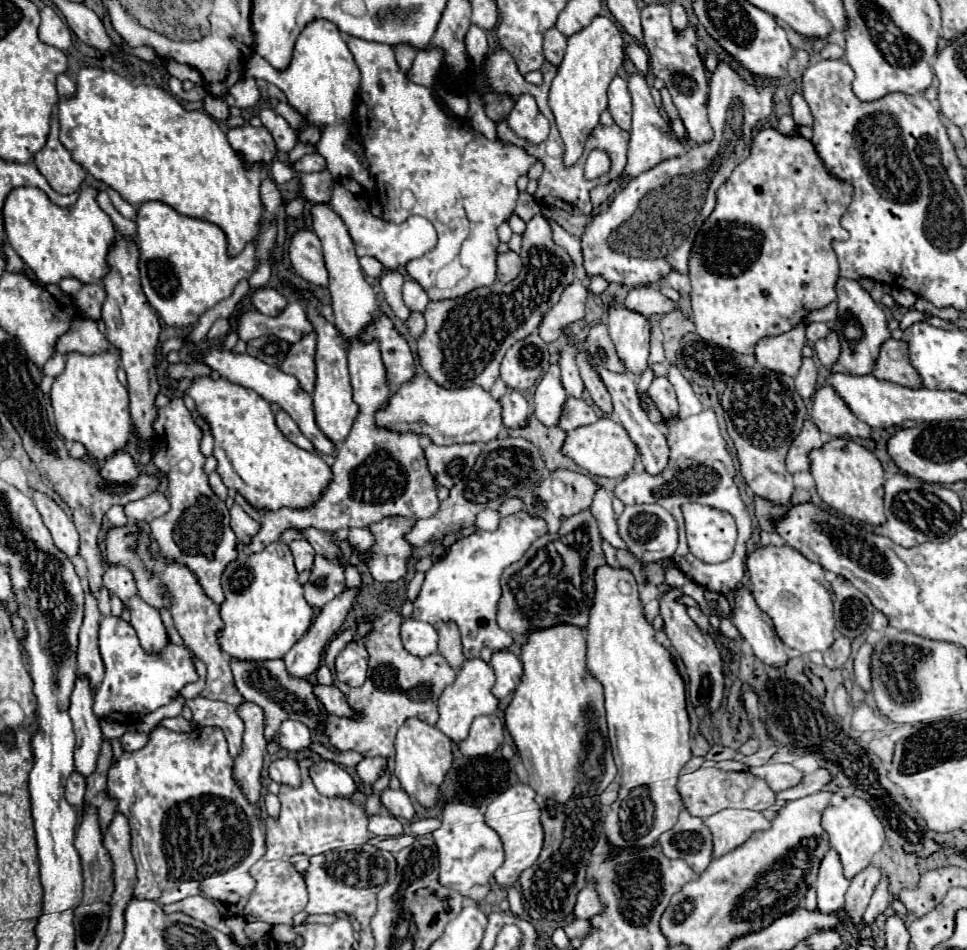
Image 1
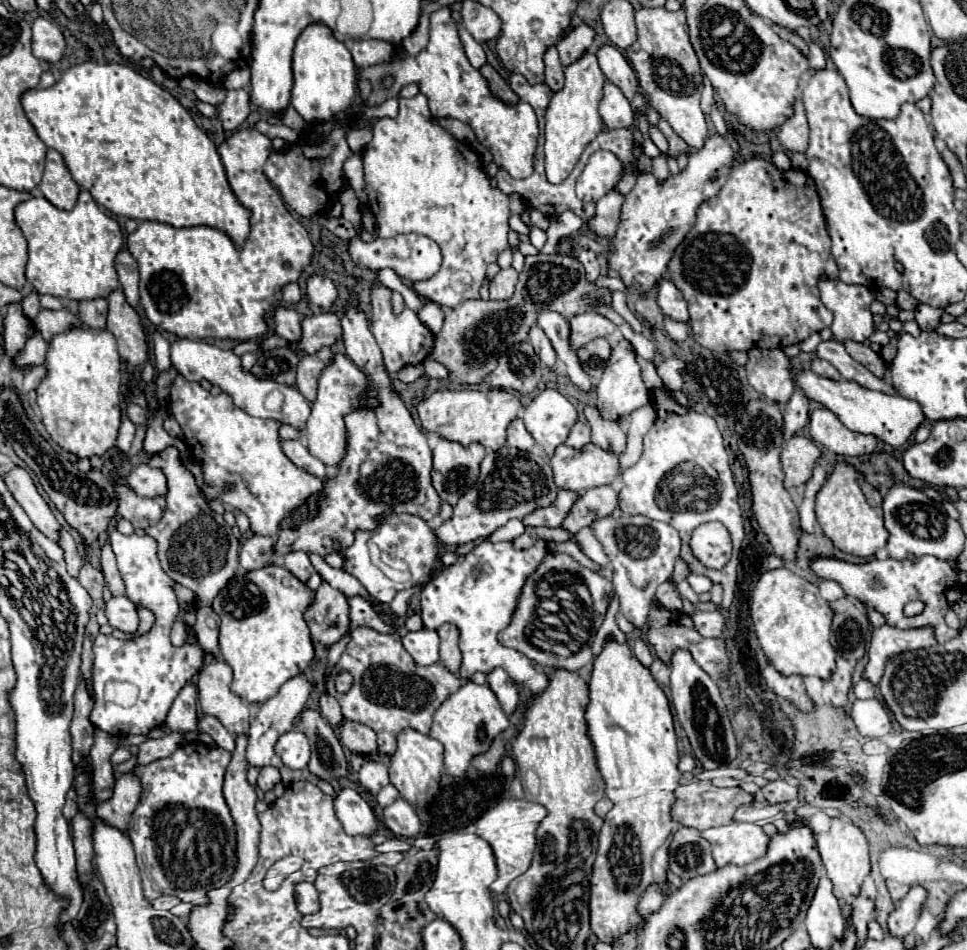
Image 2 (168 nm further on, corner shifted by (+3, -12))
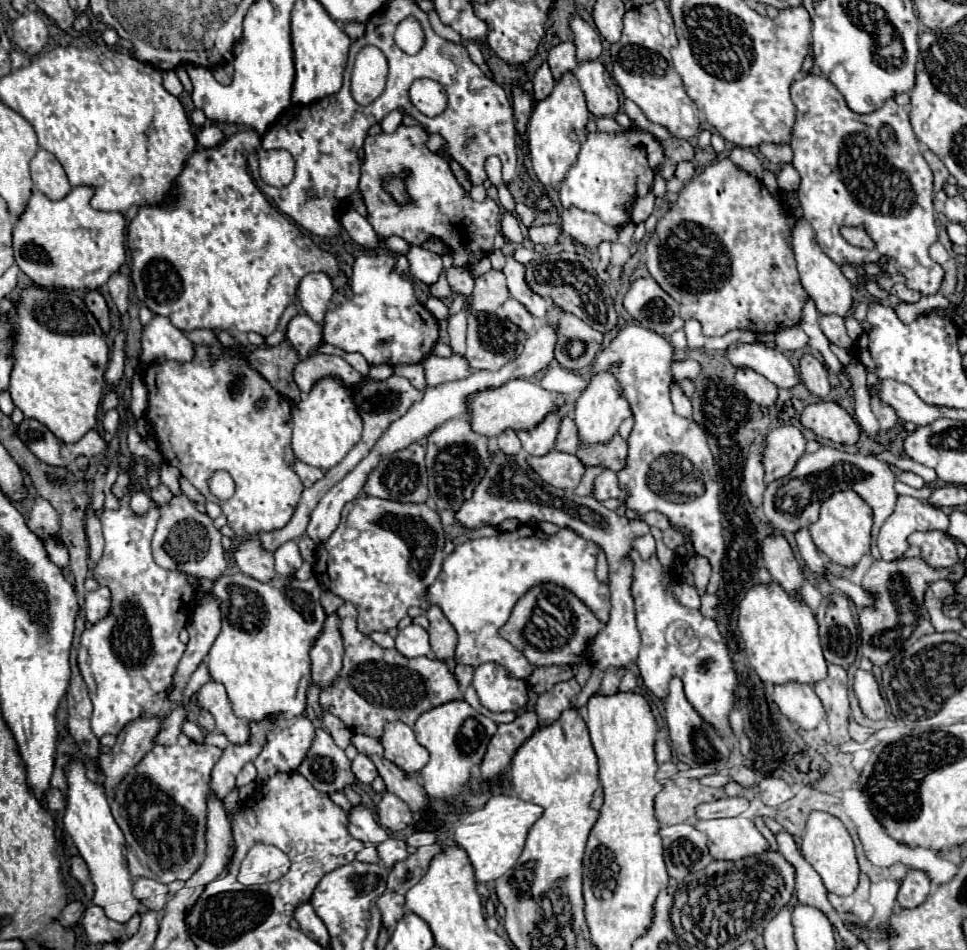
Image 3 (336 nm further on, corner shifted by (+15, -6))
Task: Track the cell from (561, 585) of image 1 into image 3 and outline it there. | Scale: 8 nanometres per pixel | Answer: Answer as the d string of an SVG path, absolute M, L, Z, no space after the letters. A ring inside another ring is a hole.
M541 583L529 589L513 607L509 621L499 635L519 649L535 667L577 663L589 647L589 641L605 627L589 607L585 607L569 589L555 583Z

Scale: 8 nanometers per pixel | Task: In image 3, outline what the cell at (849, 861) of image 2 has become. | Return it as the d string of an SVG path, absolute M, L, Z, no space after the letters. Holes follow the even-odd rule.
M813 811L809 815L805 833L803 833L803 843L801 843L801 853L803 857L813 865L813 869L819 873L823 879L823 885L829 893L835 895L851 895L853 889L857 887L857 877L859 877L859 865L855 859L855 849L853 849L853 839L845 825L825 813L825 811Z

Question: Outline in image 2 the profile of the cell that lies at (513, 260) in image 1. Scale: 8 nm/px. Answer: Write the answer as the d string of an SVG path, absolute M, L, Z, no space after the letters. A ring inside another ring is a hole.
M513 267L501 269L495 275L495 279L489 283L489 299L495 299L495 301L509 299L515 291L515 285L517 285L517 271Z

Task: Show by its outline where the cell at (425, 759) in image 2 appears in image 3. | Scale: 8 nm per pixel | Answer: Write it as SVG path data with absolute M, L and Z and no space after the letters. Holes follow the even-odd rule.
M401 721L385 725L381 743L385 747L385 757L407 775L417 775L429 761L429 751L417 743L413 729Z

